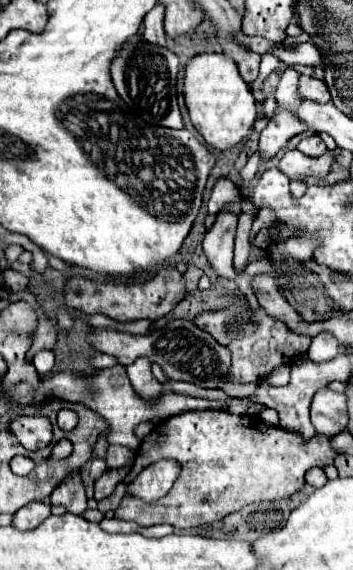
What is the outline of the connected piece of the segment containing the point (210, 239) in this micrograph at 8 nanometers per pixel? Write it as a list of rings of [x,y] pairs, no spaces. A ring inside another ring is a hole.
[[[221,212],[217,214],[217,220],[213,228],[205,234],[203,240],[203,252],[215,270],[219,278],[235,280],[237,272],[233,268],[233,238],[237,228],[237,216]]]

